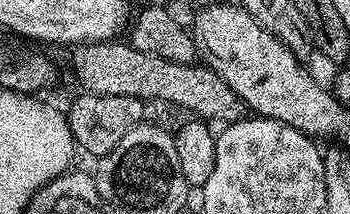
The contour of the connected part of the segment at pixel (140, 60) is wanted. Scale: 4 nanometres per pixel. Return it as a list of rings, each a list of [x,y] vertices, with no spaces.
[[[116,39],[113,41],[93,41],[74,46],[70,50],[71,69],[75,72],[77,80],[83,84],[82,88],[88,93],[97,95],[121,95],[122,97],[138,97],[144,103],[150,101],[172,101],[175,105],[180,105],[183,109],[195,109],[194,116],[199,119],[210,119],[219,121],[218,123],[230,123],[232,121],[242,121],[248,116],[249,110],[245,102],[236,95],[229,87],[225,79],[219,77],[214,68],[207,69],[200,63],[182,65],[173,63],[164,57],[149,55],[145,51],[137,51],[126,40]]]

